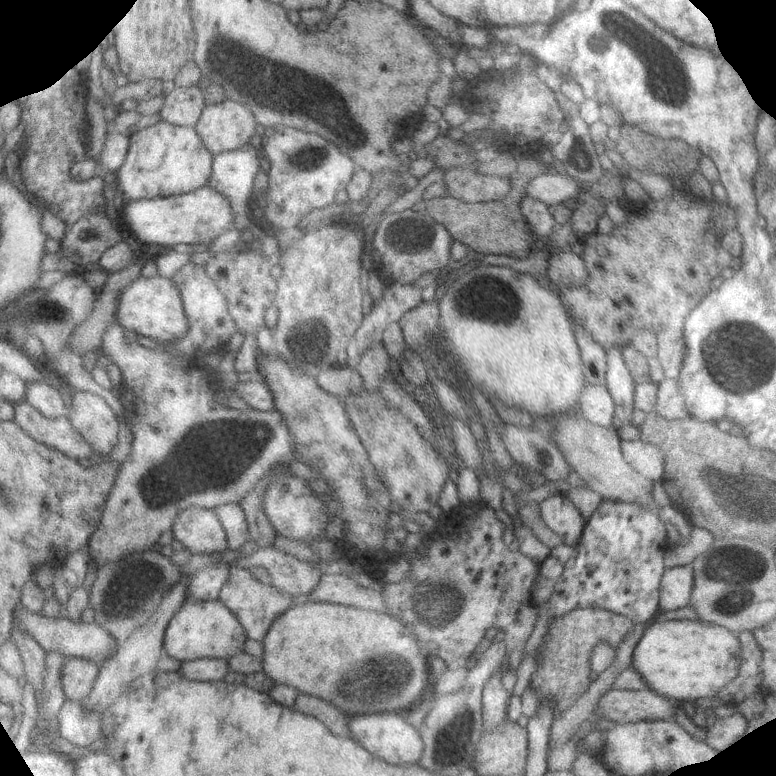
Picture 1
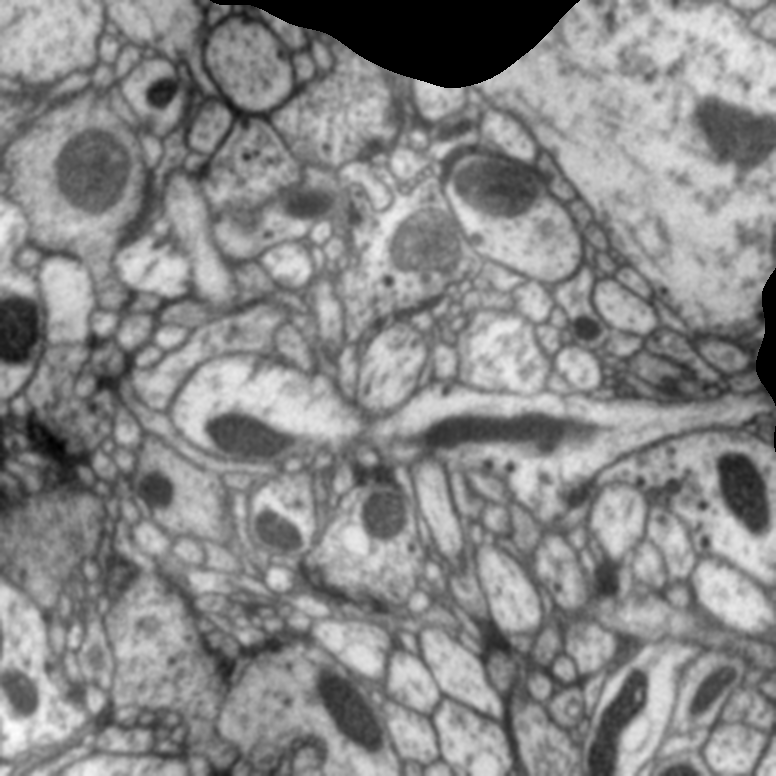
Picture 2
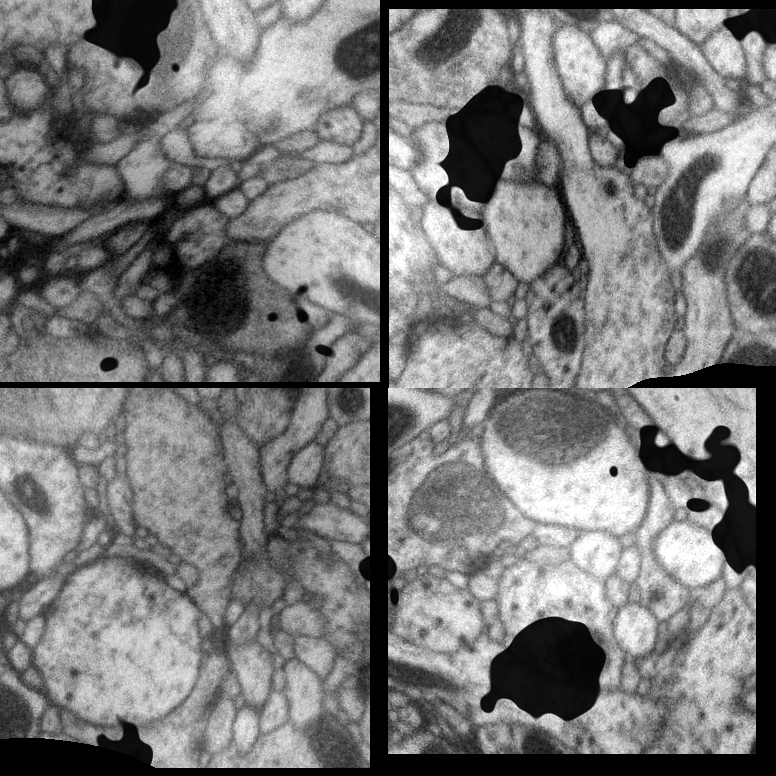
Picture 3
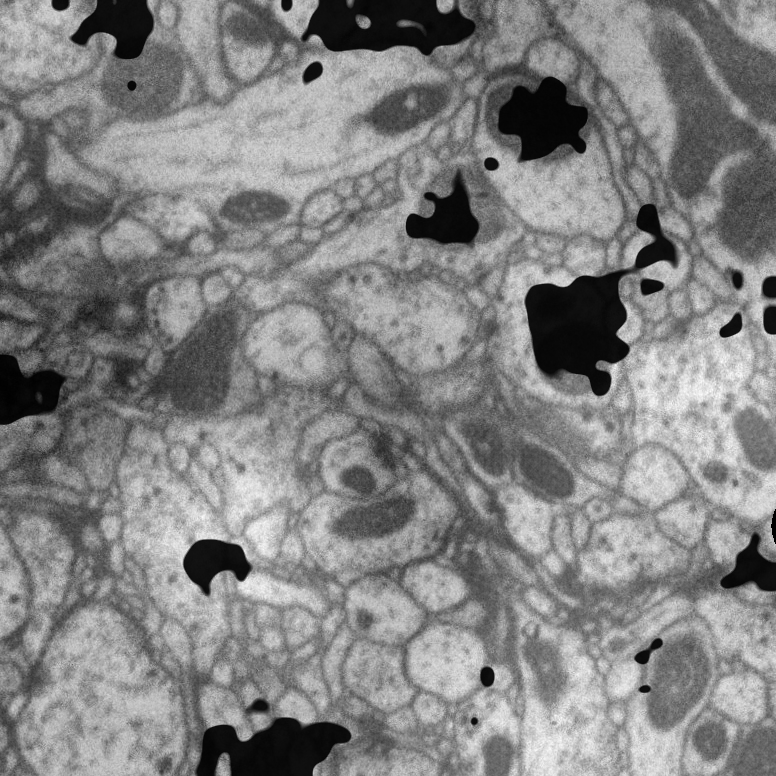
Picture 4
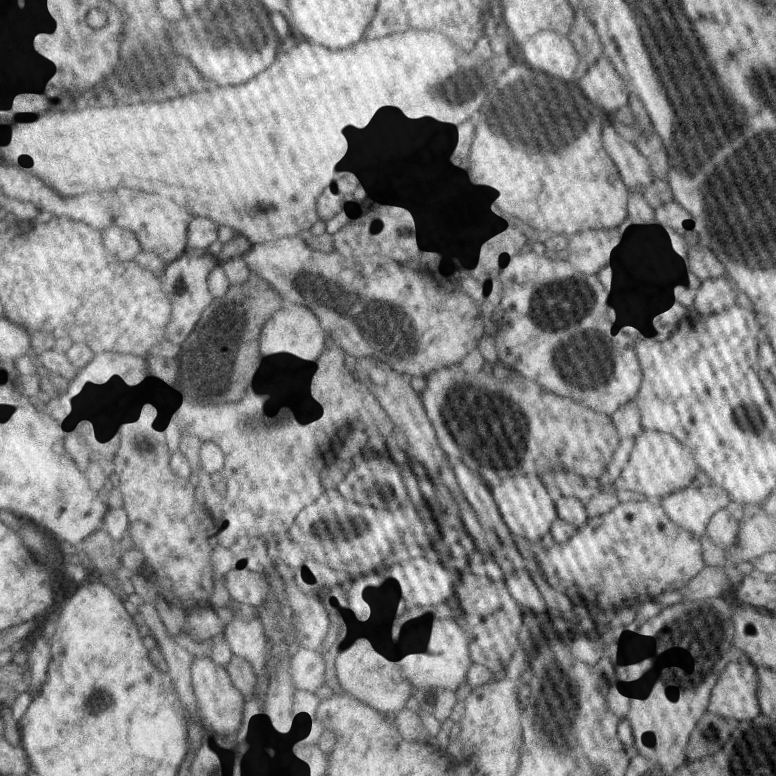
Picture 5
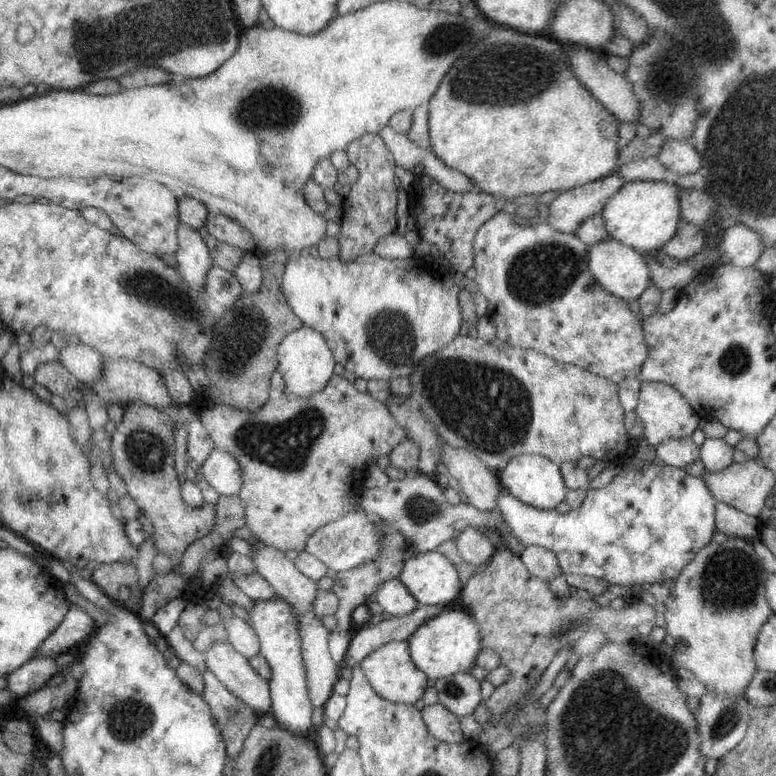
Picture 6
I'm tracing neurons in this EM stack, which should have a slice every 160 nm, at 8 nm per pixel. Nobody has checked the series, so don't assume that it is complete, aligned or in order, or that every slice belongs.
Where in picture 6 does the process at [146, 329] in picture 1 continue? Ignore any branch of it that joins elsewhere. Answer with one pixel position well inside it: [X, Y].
[533, 480]

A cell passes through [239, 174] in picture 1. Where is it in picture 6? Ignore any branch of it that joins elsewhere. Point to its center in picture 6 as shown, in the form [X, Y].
[396, 602]

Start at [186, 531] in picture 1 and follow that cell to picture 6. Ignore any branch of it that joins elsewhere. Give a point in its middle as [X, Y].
[620, 270]

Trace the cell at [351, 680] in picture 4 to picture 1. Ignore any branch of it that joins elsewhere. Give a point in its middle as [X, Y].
[225, 125]

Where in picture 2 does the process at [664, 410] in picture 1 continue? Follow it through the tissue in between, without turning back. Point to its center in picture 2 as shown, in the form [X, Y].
[68, 299]

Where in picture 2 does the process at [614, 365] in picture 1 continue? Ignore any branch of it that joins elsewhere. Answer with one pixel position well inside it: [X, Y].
[134, 333]

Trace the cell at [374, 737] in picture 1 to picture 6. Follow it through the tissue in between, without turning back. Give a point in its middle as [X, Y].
[513, 6]

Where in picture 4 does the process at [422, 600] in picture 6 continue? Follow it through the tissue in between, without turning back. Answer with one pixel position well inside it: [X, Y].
[437, 589]

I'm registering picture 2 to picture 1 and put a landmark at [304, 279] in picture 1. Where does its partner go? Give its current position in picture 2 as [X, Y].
[378, 556]

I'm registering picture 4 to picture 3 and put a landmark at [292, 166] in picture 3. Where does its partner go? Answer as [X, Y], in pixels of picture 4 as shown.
[263, 253]

